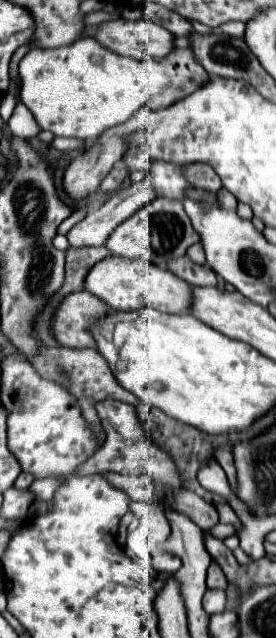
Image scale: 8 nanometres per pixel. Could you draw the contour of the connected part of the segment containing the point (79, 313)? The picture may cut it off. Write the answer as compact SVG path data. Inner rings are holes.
M69 293L53 313L51 333L55 341L65 347L93 347L93 339L89 337L89 321L93 317L101 317L105 311L111 309L103 301L97 301L91 293Z

